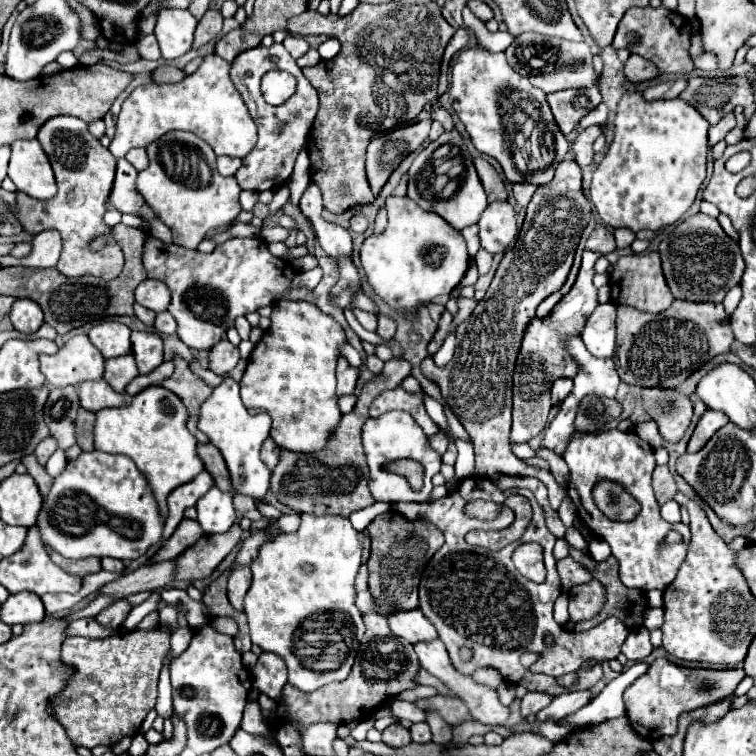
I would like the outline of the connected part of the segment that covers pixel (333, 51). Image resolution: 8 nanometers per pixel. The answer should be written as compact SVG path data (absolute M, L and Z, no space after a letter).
M328 37L324 43L320 43L318 47L318 53L322 59L330 59L330 57L336 57L340 51L340 41L336 37Z

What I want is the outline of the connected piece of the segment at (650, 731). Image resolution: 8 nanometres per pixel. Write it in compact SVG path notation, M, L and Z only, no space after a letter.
M656 659L648 673L638 677L626 691L624 691L624 703L626 703L626 715L630 719L630 725L634 731L638 731L640 737L646 737L648 741L656 741L664 735L676 733L676 723L680 713L700 709L702 705L712 705L722 699L728 699L734 695L734 689L738 683L746 677L744 669L688 669L678 667L670 663L668 659Z

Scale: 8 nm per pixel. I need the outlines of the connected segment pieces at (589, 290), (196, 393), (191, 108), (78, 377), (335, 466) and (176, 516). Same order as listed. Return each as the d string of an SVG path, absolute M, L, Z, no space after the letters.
M584 251L582 265L572 289L562 297L562 301L552 309L552 313L544 319L530 321L530 329L526 329L526 337L522 339L522 349L516 361L514 371L514 407L512 407L512 443L528 443L536 437L548 421L548 413L552 407L550 401L550 387L552 381L558 377L574 377L578 373L578 363L570 353L566 353L564 341L568 335L580 335L586 319L596 309L596 287L592 285L594 277L594 263L600 253Z
M176 357L176 359L174 359L174 365L176 365L176 369L174 369L172 377L168 377L168 379L162 383L162 387L166 387L166 389L170 389L172 393L176 393L176 395L184 401L184 405L188 407L188 413L190 413L188 431L198 439L198 443L210 443L210 439L208 439L202 431L198 431L196 425L198 425L198 417L200 417L200 407L202 407L202 403L210 397L212 387L206 385L200 377L196 377L196 375L188 369L188 363L186 363L184 359Z
M206 55L198 71L184 77L178 83L148 83L136 87L122 103L122 111L116 121L116 135L110 143L114 157L124 157L134 147L146 147L150 141L162 137L162 133L182 129L192 131L206 139L216 155L246 157L256 141L258 129L250 117L242 95L230 79L230 63L218 55Z
M76 335L58 353L42 355L40 369L50 387L68 387L102 379L104 357L86 335Z
M390 359L384 365L384 371L372 381L366 383L356 407L342 417L330 445L318 453L286 453L282 451L280 463L272 471L270 491L274 497L290 507L294 513L310 515L344 515L348 517L356 509L364 509L374 503L368 491L368 465L366 453L362 447L362 425L370 419L370 405L386 389L396 389L404 377L410 375L410 363L404 359Z
M202 471L194 481L176 487L168 495L168 519L166 519L166 527L164 527L164 533L162 533L164 541L174 533L178 523L184 519L184 509L196 505L196 501L204 493L208 493L212 487L214 487L214 479L210 477L208 471Z

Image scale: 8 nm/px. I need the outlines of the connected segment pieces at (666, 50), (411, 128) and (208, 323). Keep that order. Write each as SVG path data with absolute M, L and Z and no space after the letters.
M642 7L642 9L628 9L626 15L622 17L618 31L614 35L612 47L616 51L628 49L630 53L642 55L644 59L652 61L660 73L670 73L670 75L688 75L694 69L692 57L688 53L690 49L690 39L692 39L692 23L678 13L666 9L666 7Z
M422 119L404 127L396 127L370 141L366 153L366 173L374 195L378 195L400 161L420 147L420 141L424 141L430 133L430 125L430 119Z
M148 237L142 261L148 277L160 279L168 285L172 293L168 311L178 323L176 335L190 349L212 349L226 331L234 327L236 317L258 311L266 305L276 305L290 289L314 289L322 279L320 267L296 271L290 261L274 257L268 251L266 241L260 241L258 237L228 239L212 253L198 253Z

